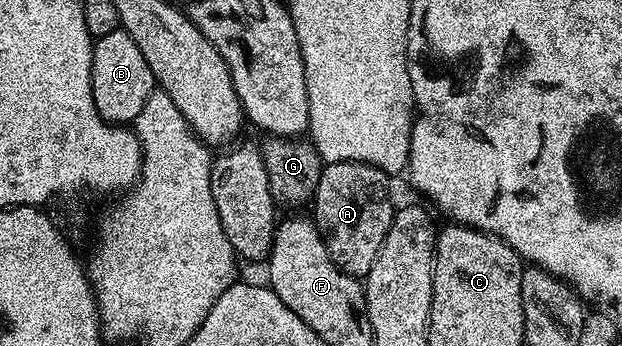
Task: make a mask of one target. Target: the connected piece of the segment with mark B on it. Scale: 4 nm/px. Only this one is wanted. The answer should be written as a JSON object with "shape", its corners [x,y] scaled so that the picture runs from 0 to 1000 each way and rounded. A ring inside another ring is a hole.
{"shape":[[[196,81],[175,92],[175,104],[151,113],[146,147],[146,251],[150,301],[169,350],[180,358],[211,358],[217,338],[233,312],[233,289],[252,254],[252,240],[233,162],[220,139],[214,104]]]}

